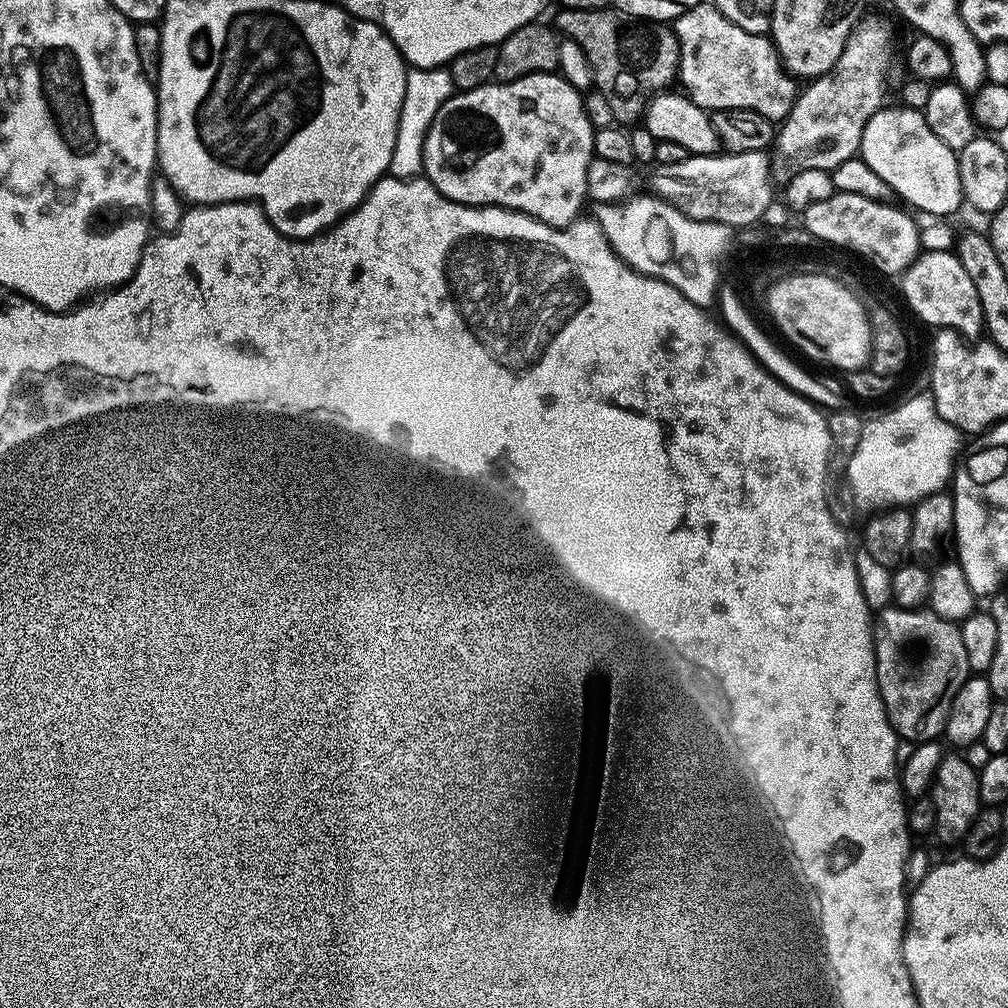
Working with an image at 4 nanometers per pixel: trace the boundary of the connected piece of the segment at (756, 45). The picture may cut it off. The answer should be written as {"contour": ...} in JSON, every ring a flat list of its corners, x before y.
{"contour":[[701,2,698,6,686,10,686,14,674,21,674,31,680,47,678,80,679,83,684,83,683,91,695,104,709,110,754,110,773,122,782,122,790,114,792,103,798,95,797,81,784,67,780,55,776,52,776,45,767,35,750,34,742,30,742,26,734,26,734,22,723,16,712,2]]}

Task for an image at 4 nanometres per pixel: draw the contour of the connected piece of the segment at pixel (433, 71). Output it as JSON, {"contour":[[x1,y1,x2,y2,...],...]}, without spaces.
{"contour":[[447,67,412,68,406,78,406,98,402,98,402,114,398,118,398,138,394,138,394,154,388,172,399,180,411,180,424,171,424,143,434,114,454,94,452,75]]}

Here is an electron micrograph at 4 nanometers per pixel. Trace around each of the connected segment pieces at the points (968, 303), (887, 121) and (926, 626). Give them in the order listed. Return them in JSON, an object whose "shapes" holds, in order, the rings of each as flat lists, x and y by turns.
{"shapes":[[[921,251,920,255,904,269,899,277,900,288,904,291,904,300,912,307,912,312,924,324,933,324,933,329,953,328,966,338,974,338,984,329,982,306,978,302,978,290,974,290,974,281,966,274,962,262,956,257,955,251,929,252]],[[879,108,870,122,866,122,866,130,862,130,858,156,870,166,870,170,874,170,874,174,878,174,878,178,882,178,882,182,891,186,897,197,905,200,905,205,913,204,924,212,930,211,936,188,944,200,960,196,957,153,934,135,919,108]],[[888,606,879,613,874,628,876,645,876,677,882,694,884,709,892,729,901,741,923,742,936,740,944,731,954,694,969,678,966,662,966,646,962,646,962,634,953,621,938,618,930,610,913,610]]]}

